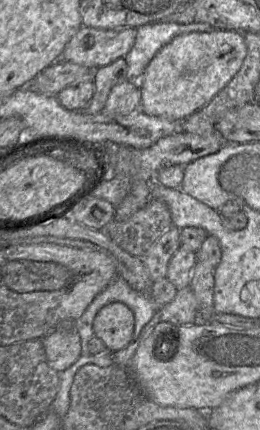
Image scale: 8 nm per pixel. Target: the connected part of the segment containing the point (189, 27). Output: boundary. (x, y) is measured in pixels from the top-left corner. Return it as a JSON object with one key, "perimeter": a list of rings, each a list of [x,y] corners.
{"perimeter":[[[157,22],[137,28],[135,44],[124,57],[127,63],[126,81],[139,83],[152,58],[176,36],[191,32],[212,32],[213,30],[215,30],[213,26],[203,22],[189,24]]]}

